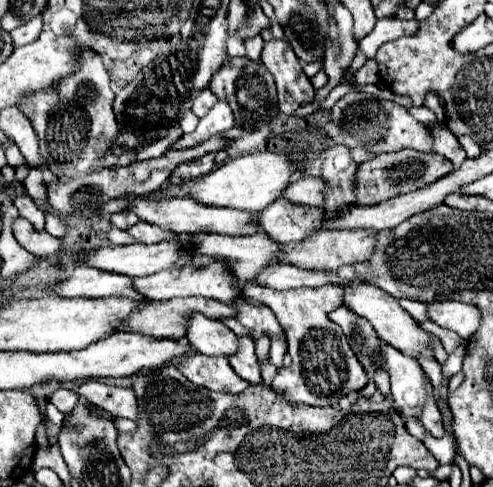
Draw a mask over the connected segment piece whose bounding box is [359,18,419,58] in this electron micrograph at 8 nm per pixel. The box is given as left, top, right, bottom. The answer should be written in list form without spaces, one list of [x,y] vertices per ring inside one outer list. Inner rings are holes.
[[[381,18],[377,20],[375,28],[369,32],[367,38],[363,38],[359,42],[361,50],[367,54],[367,58],[375,58],[375,52],[381,44],[401,38],[403,34],[415,34],[419,30],[419,22],[417,20],[399,20],[399,18]]]

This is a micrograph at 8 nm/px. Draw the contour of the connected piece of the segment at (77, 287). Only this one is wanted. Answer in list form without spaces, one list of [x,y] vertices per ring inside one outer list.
[[[79,264],[67,280],[55,284],[53,290],[65,298],[107,298],[107,296],[127,296],[139,300],[139,292],[133,286],[131,276],[119,276],[115,272],[103,272],[99,268],[85,268]]]

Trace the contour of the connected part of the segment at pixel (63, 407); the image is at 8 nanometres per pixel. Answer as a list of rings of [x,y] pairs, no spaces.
[[[59,388],[59,390],[55,390],[55,392],[49,396],[49,402],[55,404],[55,406],[65,414],[65,412],[71,412],[71,410],[75,408],[75,404],[79,402],[79,396],[77,396],[73,390]]]

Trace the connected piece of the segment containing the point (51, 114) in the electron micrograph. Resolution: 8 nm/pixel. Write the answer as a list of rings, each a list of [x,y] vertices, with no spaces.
[[[83,52],[81,56],[81,66],[75,74],[71,74],[67,80],[63,80],[59,86],[49,88],[45,92],[39,92],[31,98],[27,98],[21,106],[21,110],[29,116],[37,138],[39,138],[39,152],[43,162],[49,166],[49,170],[55,176],[69,176],[69,178],[77,178],[89,172],[95,172],[101,168],[101,158],[111,150],[111,146],[115,144],[117,138],[117,120],[113,114],[113,100],[115,100],[115,92],[111,90],[111,80],[109,80],[109,72],[103,66],[103,60],[99,54],[95,52]]]

